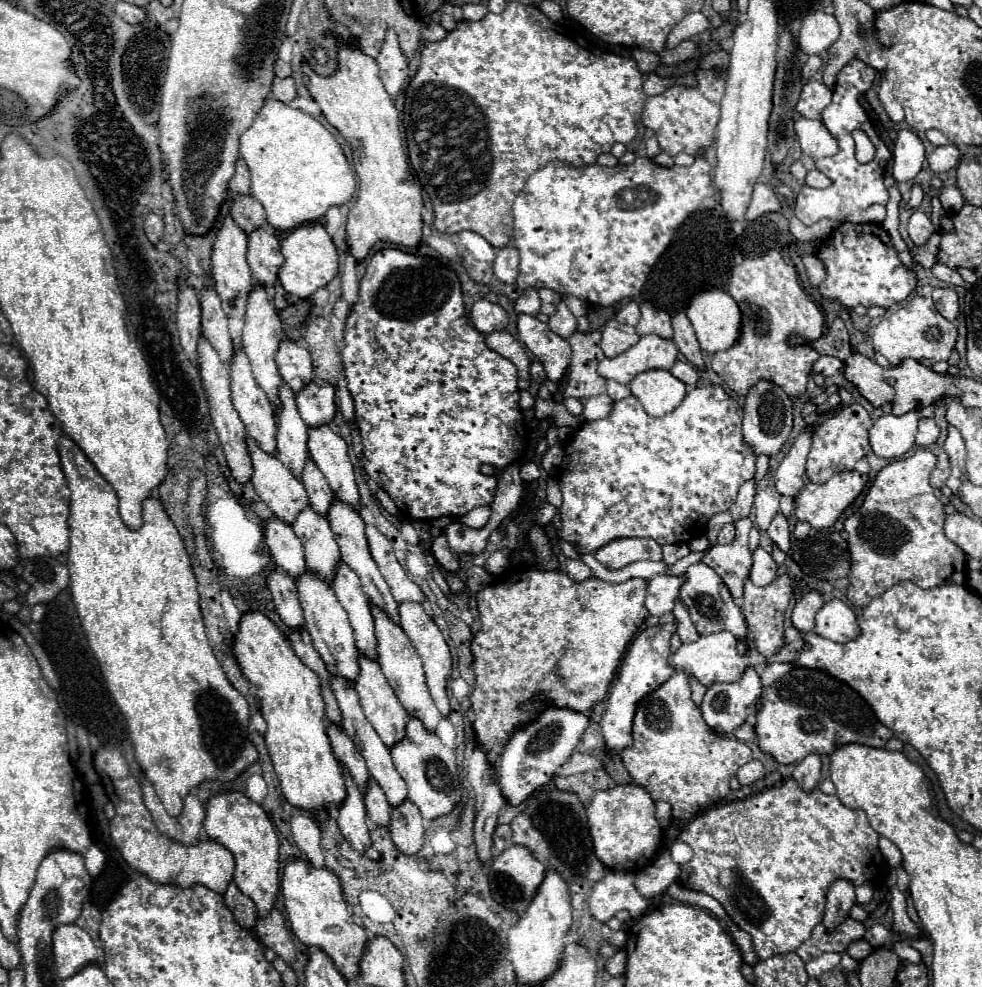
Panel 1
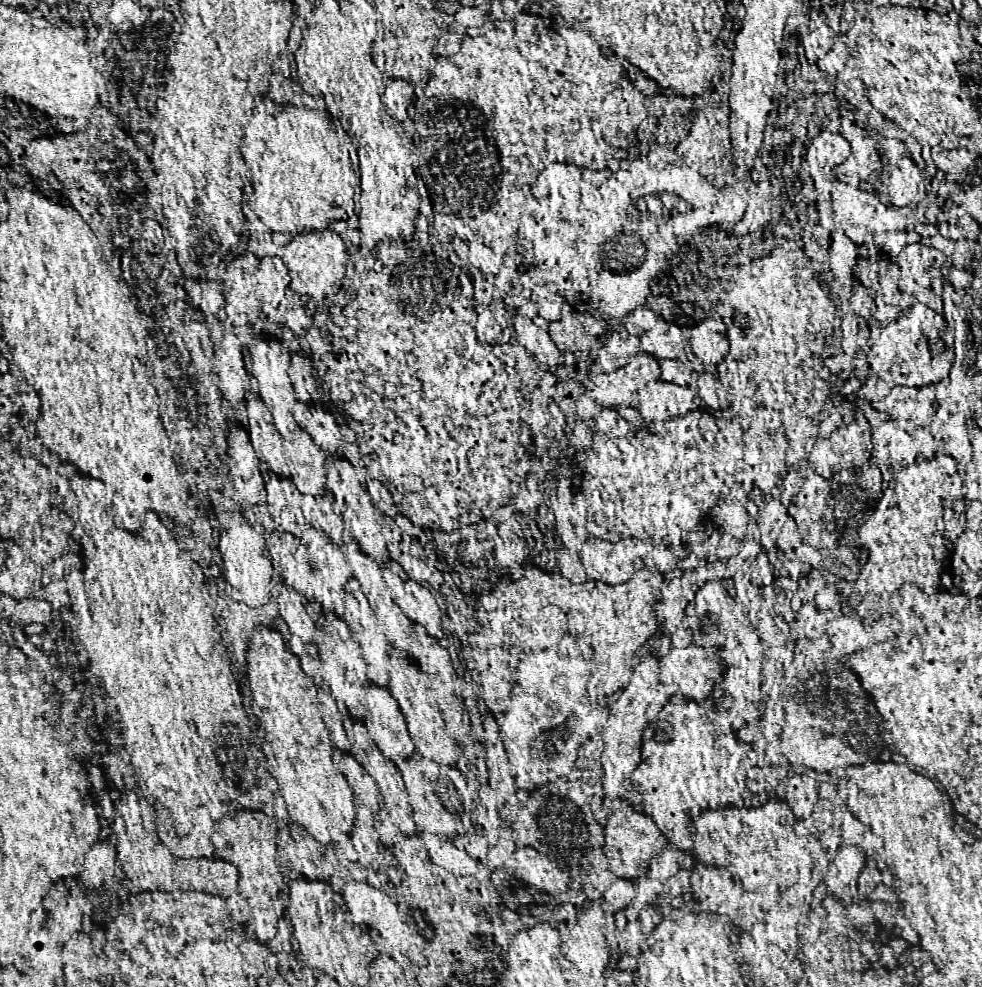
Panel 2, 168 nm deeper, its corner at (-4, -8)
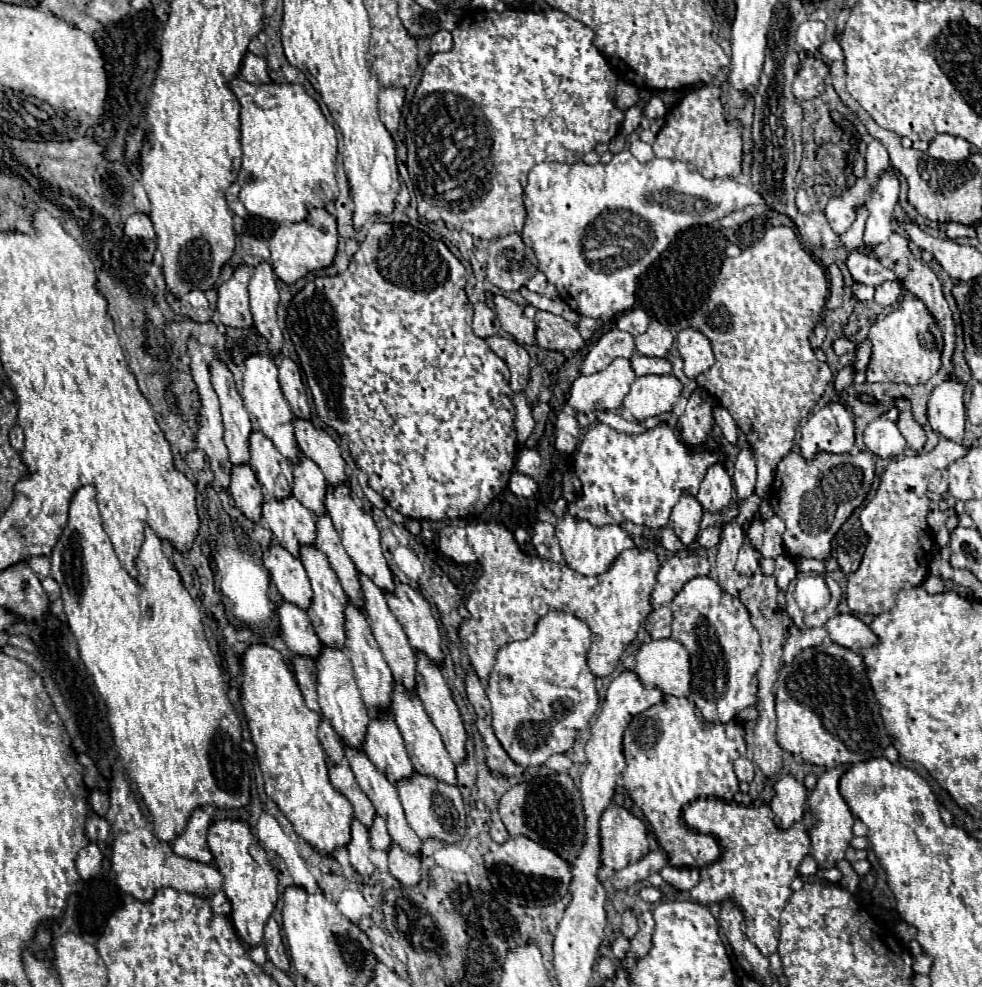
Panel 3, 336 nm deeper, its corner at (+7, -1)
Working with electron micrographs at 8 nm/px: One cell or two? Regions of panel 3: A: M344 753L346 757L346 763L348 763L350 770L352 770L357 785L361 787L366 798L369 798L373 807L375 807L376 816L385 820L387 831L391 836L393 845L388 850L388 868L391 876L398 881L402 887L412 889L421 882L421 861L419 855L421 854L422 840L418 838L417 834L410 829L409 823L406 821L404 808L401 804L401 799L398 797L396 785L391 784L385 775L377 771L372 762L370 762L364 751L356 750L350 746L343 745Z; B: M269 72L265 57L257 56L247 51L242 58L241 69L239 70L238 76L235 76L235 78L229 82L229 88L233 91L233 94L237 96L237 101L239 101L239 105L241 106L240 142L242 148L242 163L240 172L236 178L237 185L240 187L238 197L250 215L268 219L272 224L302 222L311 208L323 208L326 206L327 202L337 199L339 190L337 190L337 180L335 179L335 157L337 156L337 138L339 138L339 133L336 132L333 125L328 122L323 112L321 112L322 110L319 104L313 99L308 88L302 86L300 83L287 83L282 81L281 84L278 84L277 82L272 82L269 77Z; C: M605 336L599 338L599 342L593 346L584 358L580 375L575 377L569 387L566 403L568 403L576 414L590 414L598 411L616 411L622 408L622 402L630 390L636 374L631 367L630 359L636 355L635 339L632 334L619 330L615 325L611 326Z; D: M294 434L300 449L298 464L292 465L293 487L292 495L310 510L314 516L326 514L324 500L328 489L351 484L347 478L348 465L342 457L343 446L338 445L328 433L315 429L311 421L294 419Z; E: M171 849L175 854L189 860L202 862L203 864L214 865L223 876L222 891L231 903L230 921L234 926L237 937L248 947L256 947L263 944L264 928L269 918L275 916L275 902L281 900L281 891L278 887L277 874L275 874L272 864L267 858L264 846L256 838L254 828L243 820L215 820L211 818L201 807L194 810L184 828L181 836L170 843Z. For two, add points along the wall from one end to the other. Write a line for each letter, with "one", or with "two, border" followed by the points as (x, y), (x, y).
A: two, border (394, 843), (407, 853), (418, 857)
B: two, border (238, 76), (251, 83), (270, 81)
C: two, border (629, 359), (626, 357), (615, 357), (599, 371), (580, 374)
D: two, border (300, 453), (302, 452), (320, 469), (328, 488)
E: two, border (215, 820), (208, 828), (206, 835), (207, 847), (212, 855), (214, 864)

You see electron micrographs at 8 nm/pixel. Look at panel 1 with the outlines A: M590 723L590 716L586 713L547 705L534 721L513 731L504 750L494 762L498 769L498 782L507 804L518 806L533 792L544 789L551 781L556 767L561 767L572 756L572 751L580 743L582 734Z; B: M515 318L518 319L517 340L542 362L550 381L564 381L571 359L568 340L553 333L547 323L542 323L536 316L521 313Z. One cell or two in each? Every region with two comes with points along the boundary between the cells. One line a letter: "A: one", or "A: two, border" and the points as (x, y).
A: one
B: one

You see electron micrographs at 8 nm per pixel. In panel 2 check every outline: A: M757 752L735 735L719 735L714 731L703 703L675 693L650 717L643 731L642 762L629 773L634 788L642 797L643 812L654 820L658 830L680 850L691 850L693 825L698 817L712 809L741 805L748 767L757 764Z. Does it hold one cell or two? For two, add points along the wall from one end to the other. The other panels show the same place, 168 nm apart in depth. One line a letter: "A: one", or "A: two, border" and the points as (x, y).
A: one

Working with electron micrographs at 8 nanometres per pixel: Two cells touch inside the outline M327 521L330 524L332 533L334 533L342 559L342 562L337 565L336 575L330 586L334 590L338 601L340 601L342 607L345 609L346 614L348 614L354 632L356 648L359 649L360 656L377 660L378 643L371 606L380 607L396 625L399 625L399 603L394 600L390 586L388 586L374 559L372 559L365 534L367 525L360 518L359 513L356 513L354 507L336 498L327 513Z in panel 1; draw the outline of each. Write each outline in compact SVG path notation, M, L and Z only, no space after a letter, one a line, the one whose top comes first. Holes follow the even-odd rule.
M336 498L327 513L327 521L328 524L330 524L332 533L334 533L336 544L340 549L342 562L346 563L346 565L356 573L358 578L360 578L362 590L364 590L364 593L368 596L371 606L380 607L396 625L399 625L399 603L394 600L390 586L388 586L374 559L372 559L369 543L365 534L367 525L360 518L359 513L356 513L354 507L351 507L351 505L343 503L343 501Z
M340 562L330 586L348 614L360 656L377 660L375 621L360 578L346 563Z

